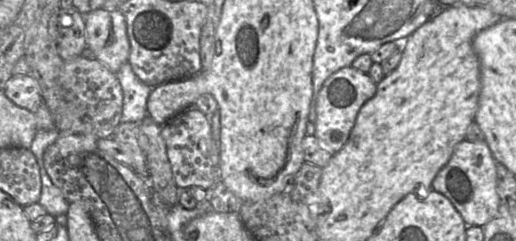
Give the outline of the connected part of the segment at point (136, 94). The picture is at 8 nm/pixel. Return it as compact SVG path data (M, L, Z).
M124 63L116 77L123 92L122 122L140 123L148 117L147 100L151 87L142 82L133 72L131 65Z

